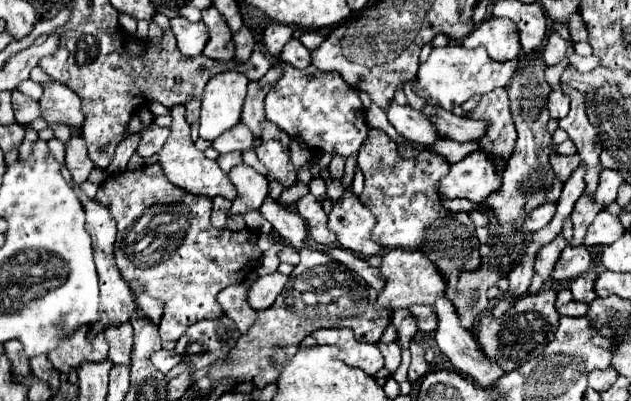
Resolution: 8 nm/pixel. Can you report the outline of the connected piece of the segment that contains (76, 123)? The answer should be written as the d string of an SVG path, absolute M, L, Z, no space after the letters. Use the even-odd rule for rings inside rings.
M57 81L45 83L39 107L41 117L47 121L47 125L63 123L69 127L81 127L85 121L85 115L81 111L81 99Z

